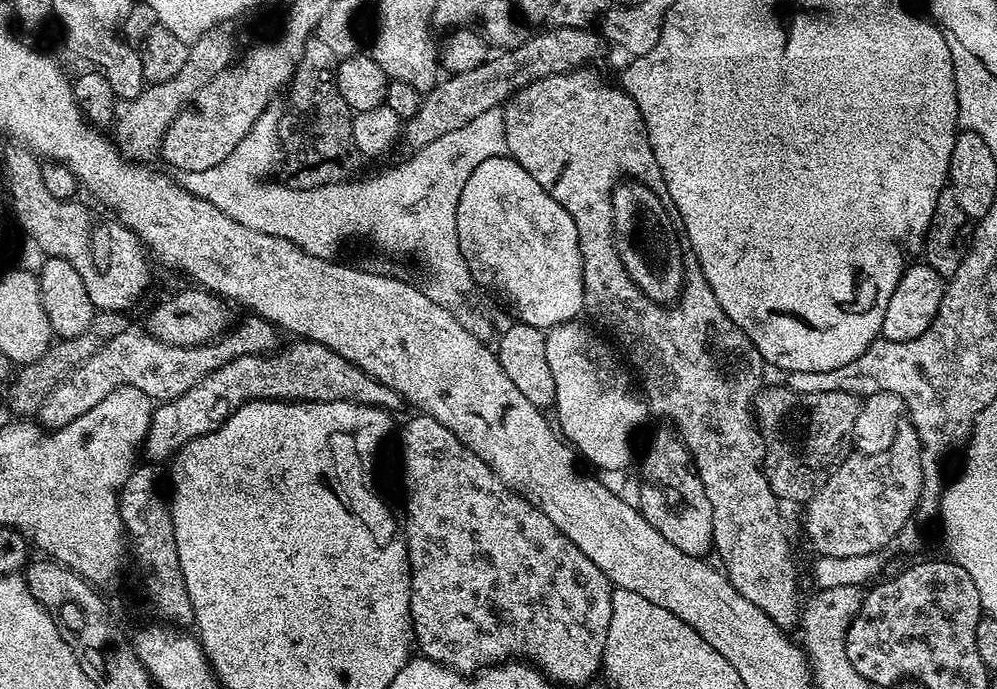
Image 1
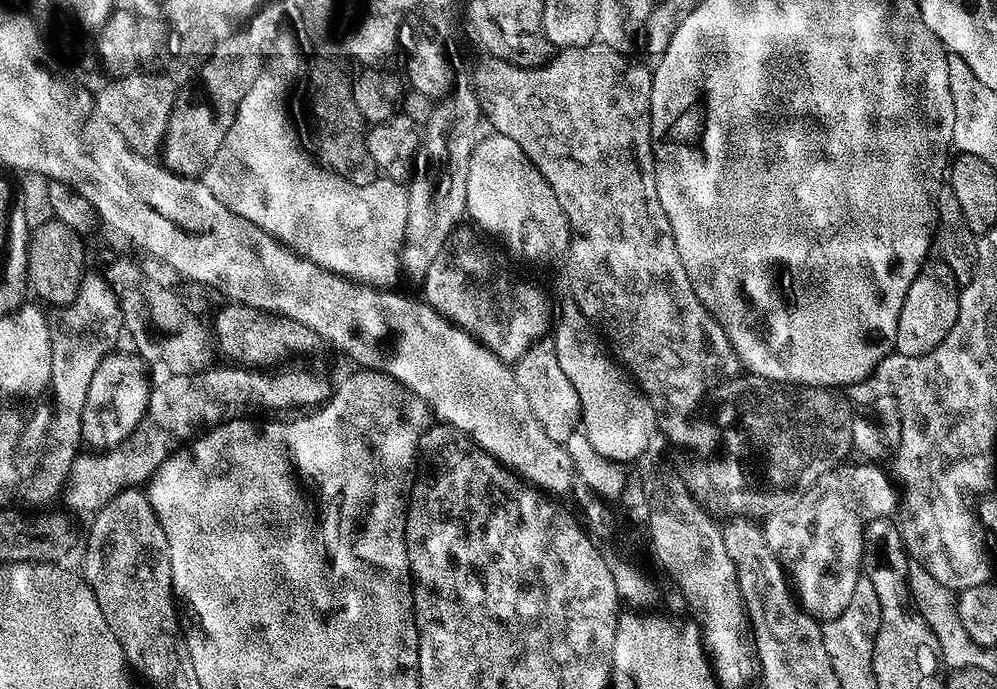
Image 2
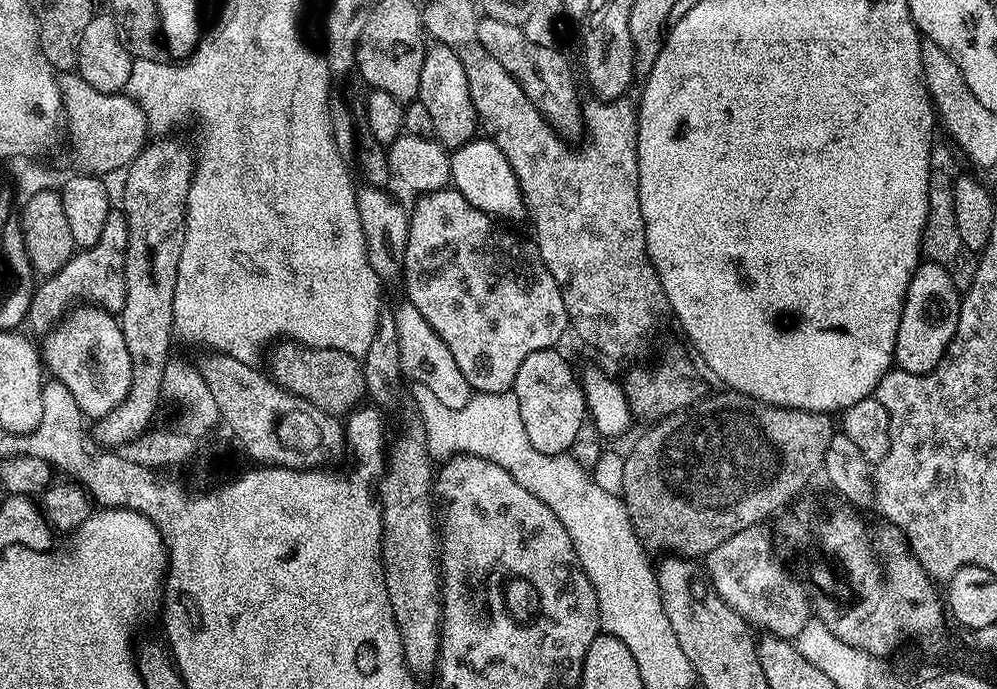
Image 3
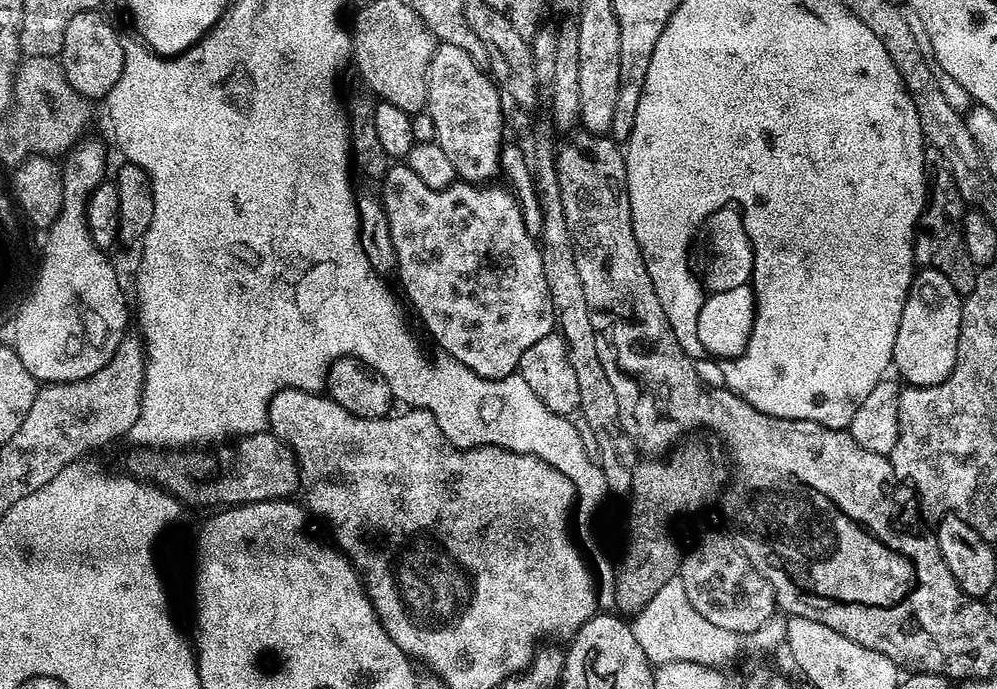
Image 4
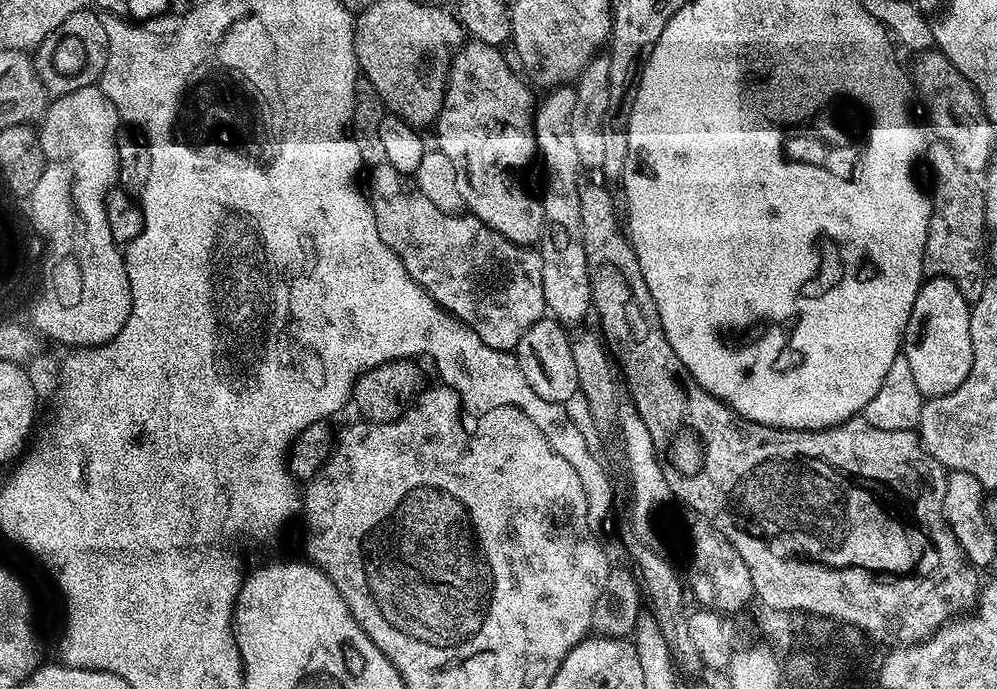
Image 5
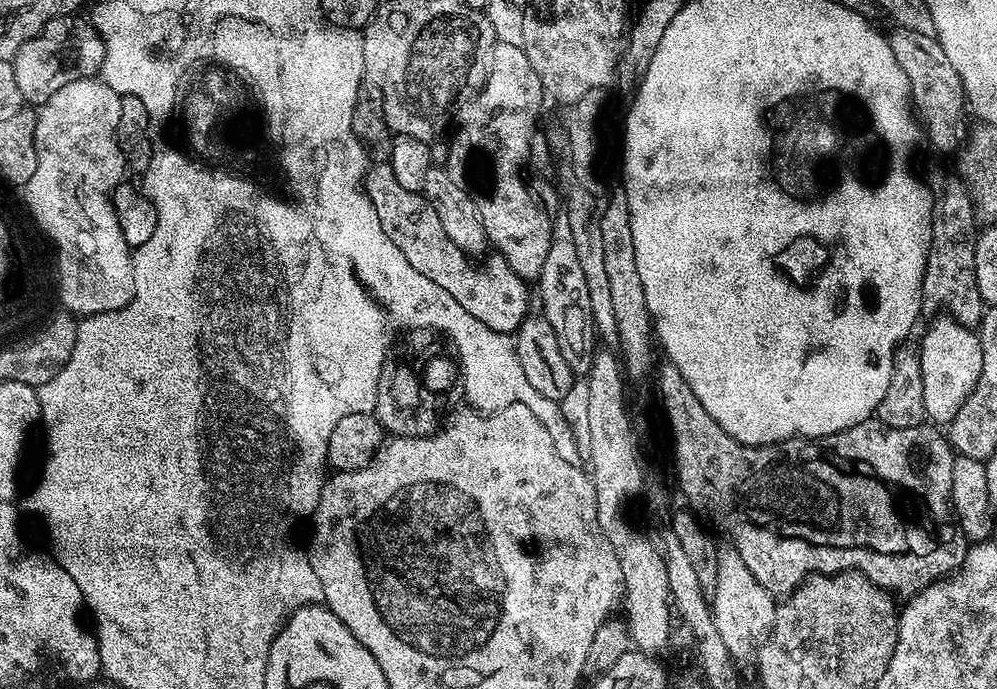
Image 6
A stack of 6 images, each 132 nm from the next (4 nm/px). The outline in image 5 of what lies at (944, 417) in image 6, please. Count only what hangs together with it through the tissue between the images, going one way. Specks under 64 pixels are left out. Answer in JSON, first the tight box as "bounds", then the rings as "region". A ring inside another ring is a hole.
{"bounds":[902,276,974,398],"region":[[[933,276],[921,284],[918,298],[914,298],[914,310],[910,310],[904,331],[902,354],[910,362],[910,371],[914,374],[918,390],[926,398],[945,396],[966,382],[974,358],[970,334],[971,317],[969,302],[962,298],[962,290],[958,290],[954,282]]]}

